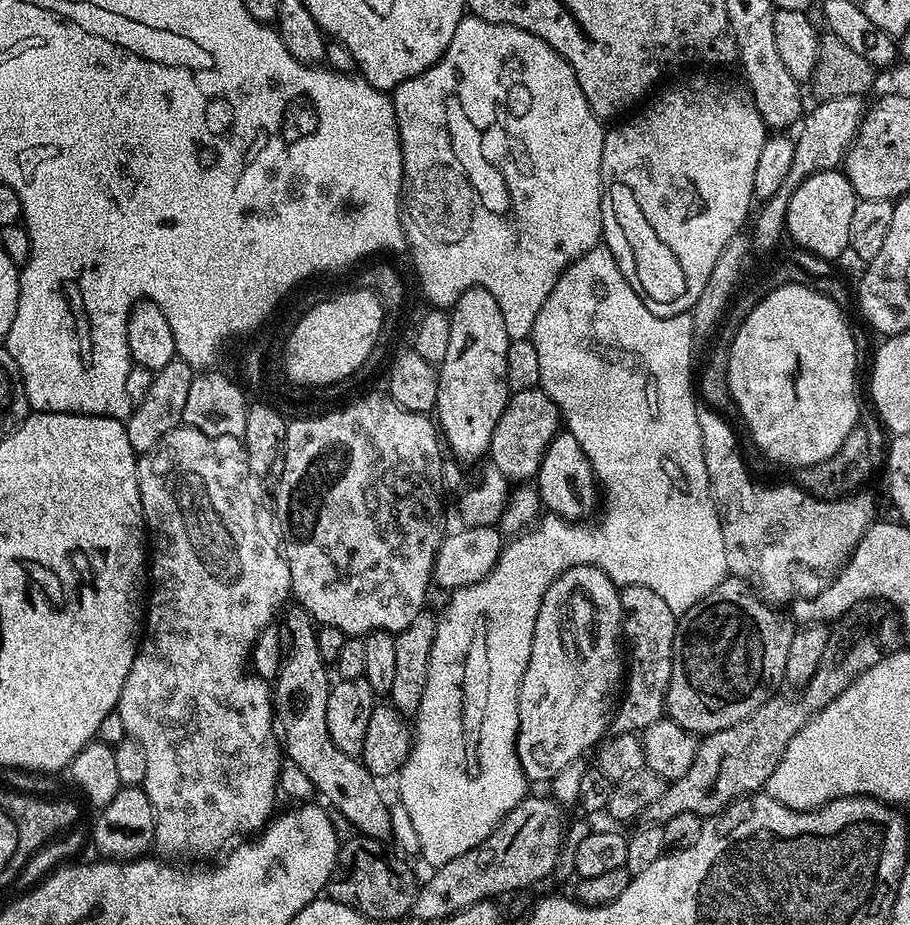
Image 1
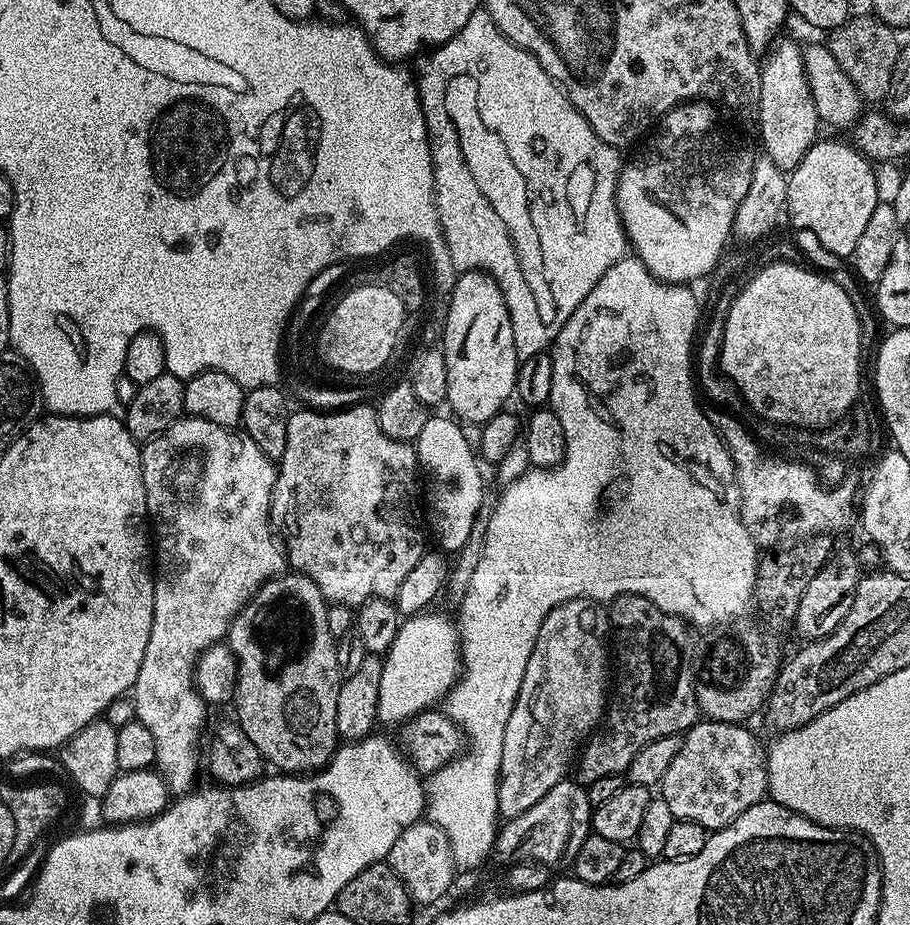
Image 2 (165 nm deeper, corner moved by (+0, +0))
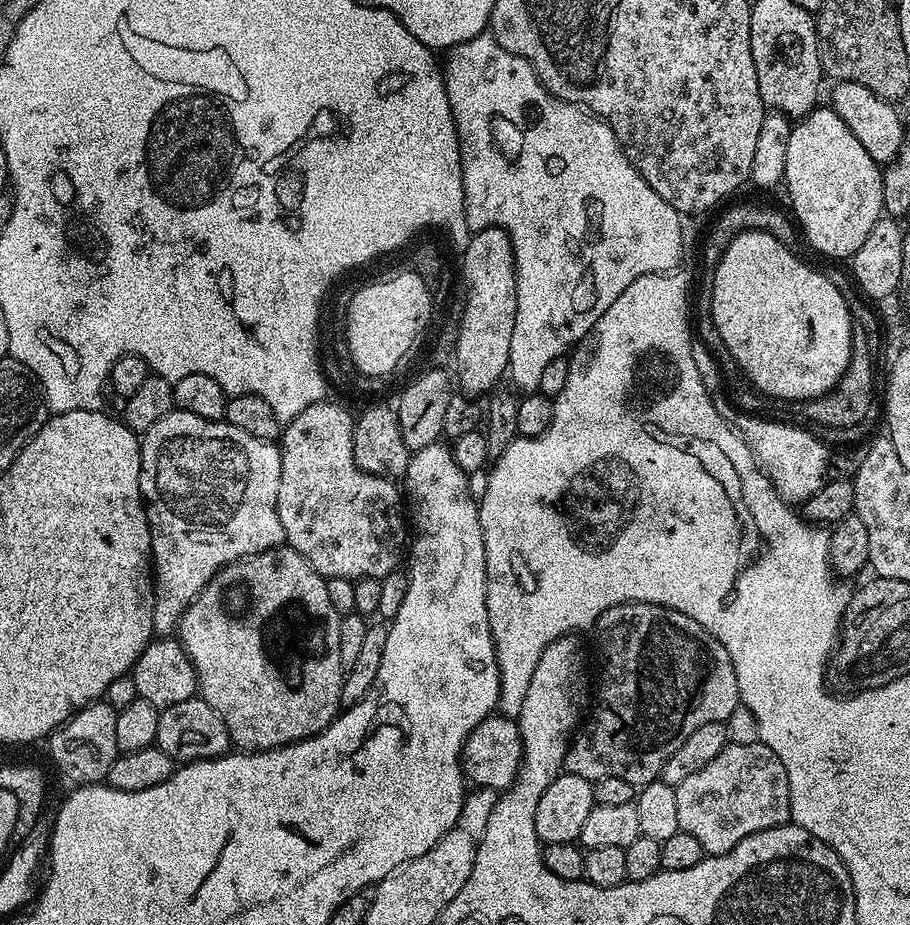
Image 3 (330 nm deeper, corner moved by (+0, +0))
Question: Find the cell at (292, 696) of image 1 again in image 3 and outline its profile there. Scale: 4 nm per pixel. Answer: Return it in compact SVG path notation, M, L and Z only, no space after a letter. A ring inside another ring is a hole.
M281 546L247 556L244 560L236 560L221 568L206 587L196 595L192 605L184 611L184 616L180 619L178 639L196 671L198 696L221 716L222 722L226 724L226 730L229 731L231 743L237 749L246 752L268 752L272 748L281 748L318 735L340 715L342 711L340 699L346 671L342 666L342 658L338 655L338 626L341 617L330 602L330 594L326 594L327 585L328 580L317 574L314 566L310 566L310 562L306 562L306 558L298 554L298 550Z

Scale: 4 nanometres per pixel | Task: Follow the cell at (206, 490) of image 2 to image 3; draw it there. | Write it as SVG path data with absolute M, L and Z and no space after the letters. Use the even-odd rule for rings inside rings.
M173 410L160 421L150 426L140 440L140 494L144 498L148 514L148 529L152 535L152 563L154 565L154 626L153 633L157 637L171 637L180 627L180 619L184 611L194 602L194 598L214 578L221 568L236 560L244 560L259 552L271 548L279 548L285 543L282 522L278 518L278 482L282 478L282 462L280 449L273 441L254 438L254 434L246 434L246 430L238 430L238 426L218 420L198 418L189 412Z

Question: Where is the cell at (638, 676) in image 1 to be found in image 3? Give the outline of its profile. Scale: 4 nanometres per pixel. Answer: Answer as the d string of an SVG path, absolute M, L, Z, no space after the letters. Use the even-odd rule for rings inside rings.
M619 604L596 619L596 652L600 655L600 705L592 721L575 733L564 768L573 776L590 781L623 778L637 786L660 779L662 766L706 722L724 724L741 707L734 662L722 646L694 618L686 618L661 604Z

